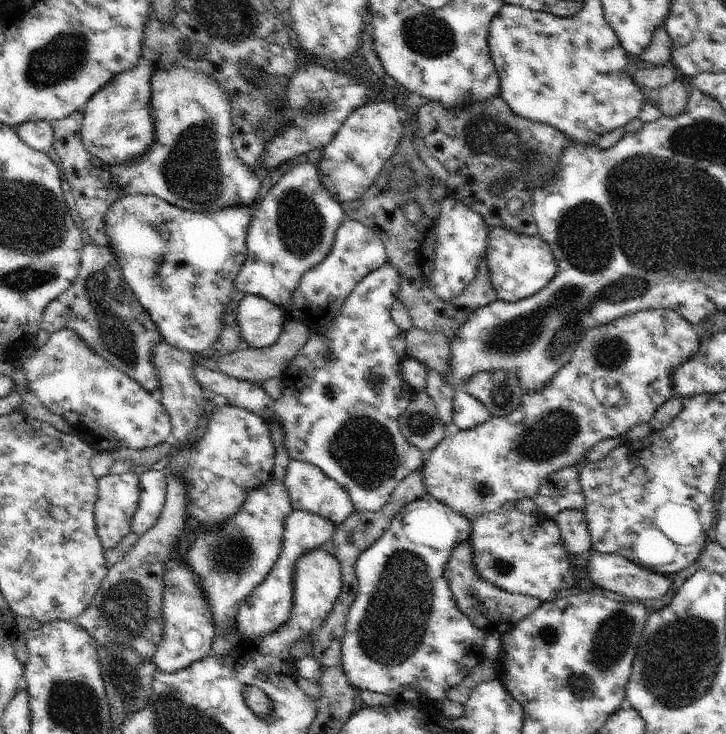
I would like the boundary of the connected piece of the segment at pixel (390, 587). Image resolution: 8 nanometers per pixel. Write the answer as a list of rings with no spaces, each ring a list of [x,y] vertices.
[[[420,496],[406,504],[384,534],[360,554],[356,561],[358,594],[347,615],[346,634],[342,638],[342,670],[352,688],[391,696],[399,703],[439,701],[482,662],[487,634],[462,614],[444,578],[450,554],[460,542],[466,542],[470,534],[472,524],[466,515],[454,512],[435,498]]]

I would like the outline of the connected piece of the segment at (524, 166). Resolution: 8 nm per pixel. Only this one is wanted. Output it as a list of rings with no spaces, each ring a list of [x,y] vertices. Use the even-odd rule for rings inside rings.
[[[502,96],[486,98],[482,104],[468,104],[462,110],[446,110],[440,102],[428,102],[418,109],[418,128],[430,154],[448,171],[448,196],[479,212],[491,228],[502,224],[516,234],[539,234],[532,216],[532,190],[556,178],[558,158],[570,144],[564,133],[550,124],[532,122],[514,114]],[[510,176],[516,176],[516,180],[512,180],[502,194],[494,196],[490,192],[494,180]],[[514,197],[523,202],[522,212],[516,216],[508,211],[508,202]]]

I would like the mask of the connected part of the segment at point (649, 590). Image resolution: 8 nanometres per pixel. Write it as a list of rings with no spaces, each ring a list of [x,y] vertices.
[[[593,551],[588,557],[586,568],[583,570],[587,578],[591,580],[590,584],[601,590],[611,591],[622,594],[626,598],[635,601],[637,604],[644,600],[660,600],[666,592],[671,591],[672,578],[665,574],[656,574],[652,569],[642,568],[642,565],[630,562],[619,554],[600,553]]]

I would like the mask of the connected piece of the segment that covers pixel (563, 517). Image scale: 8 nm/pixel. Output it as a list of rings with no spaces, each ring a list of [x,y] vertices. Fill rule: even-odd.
[[[578,509],[562,510],[554,518],[556,526],[560,528],[562,544],[572,554],[582,554],[592,550],[592,536],[584,511]]]

